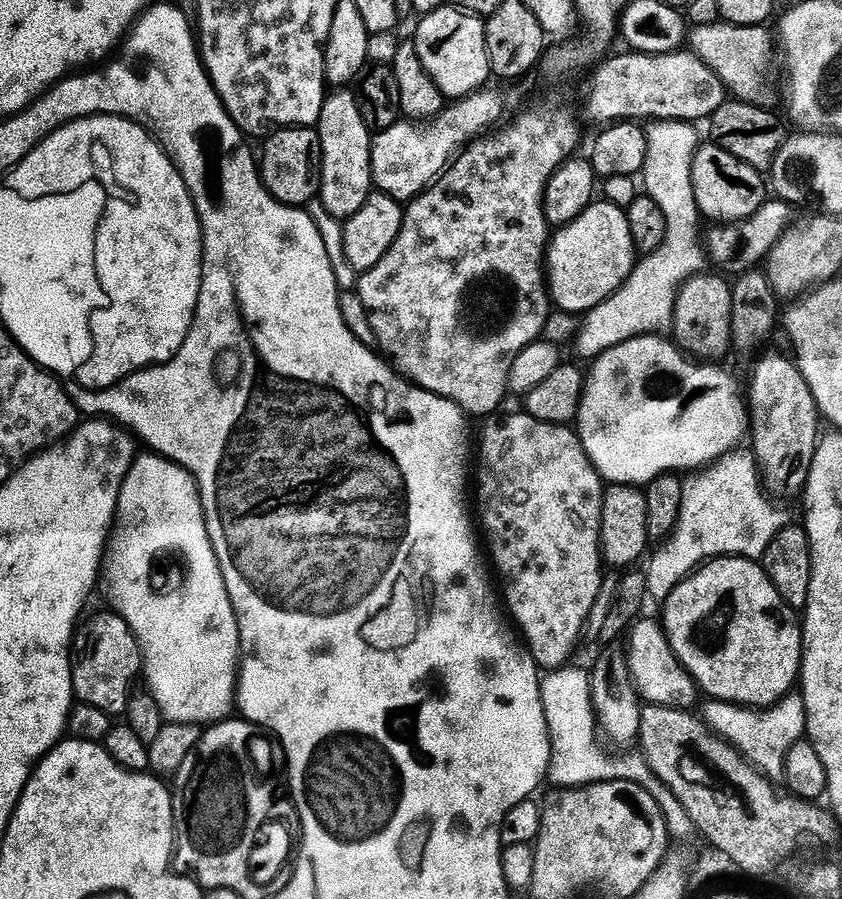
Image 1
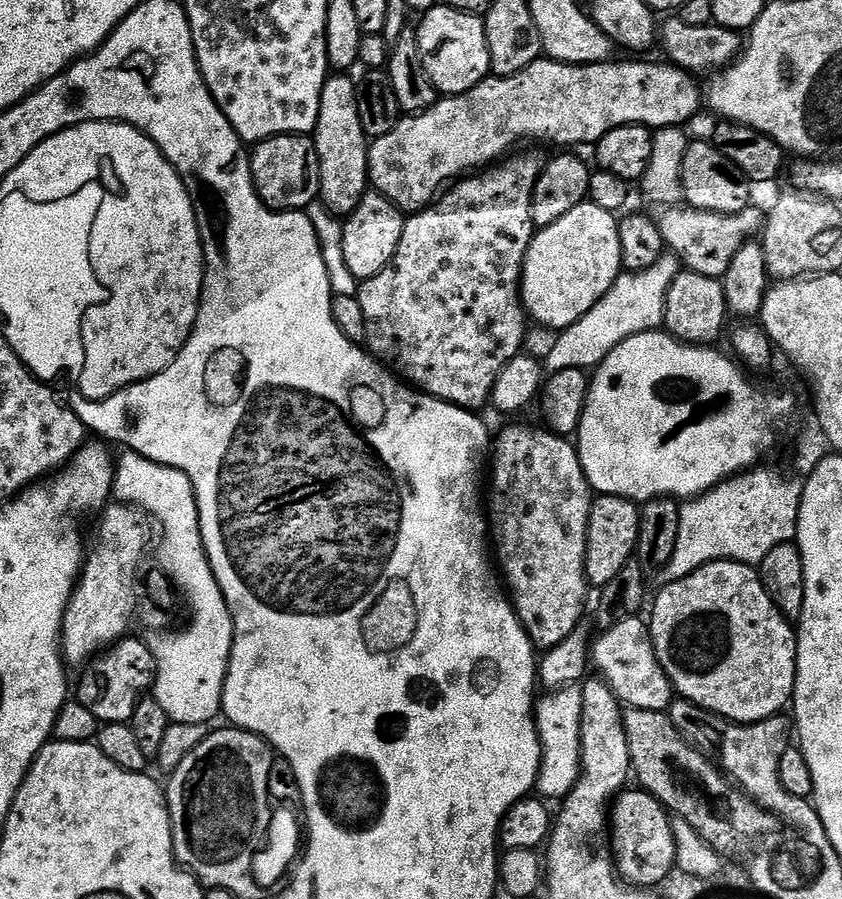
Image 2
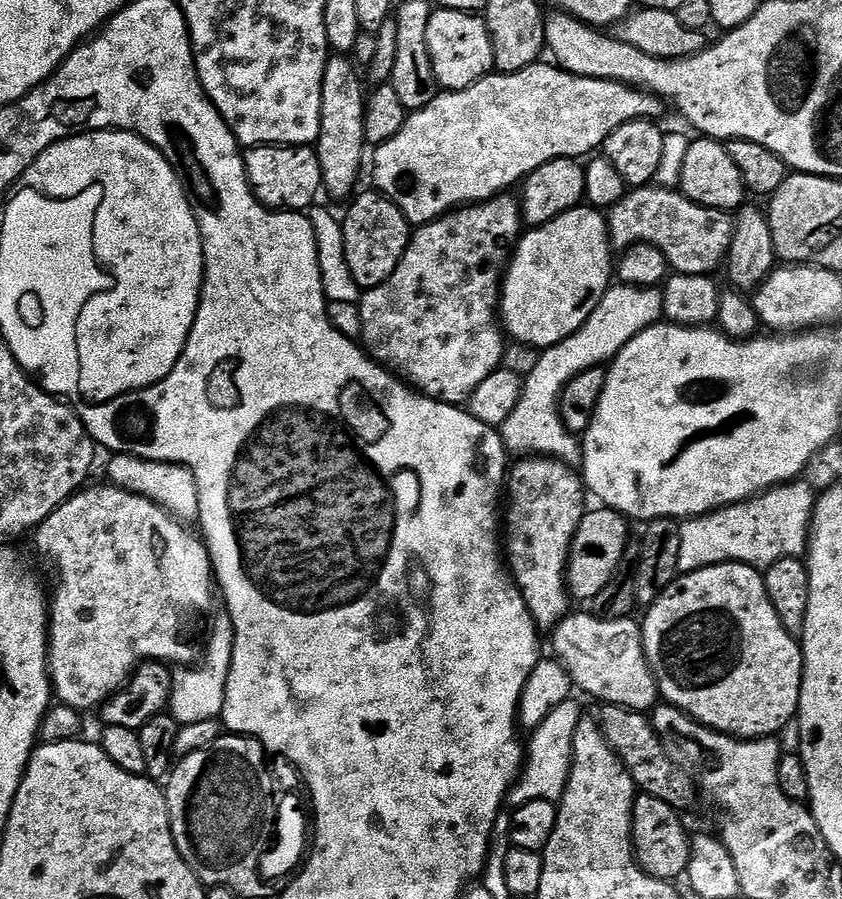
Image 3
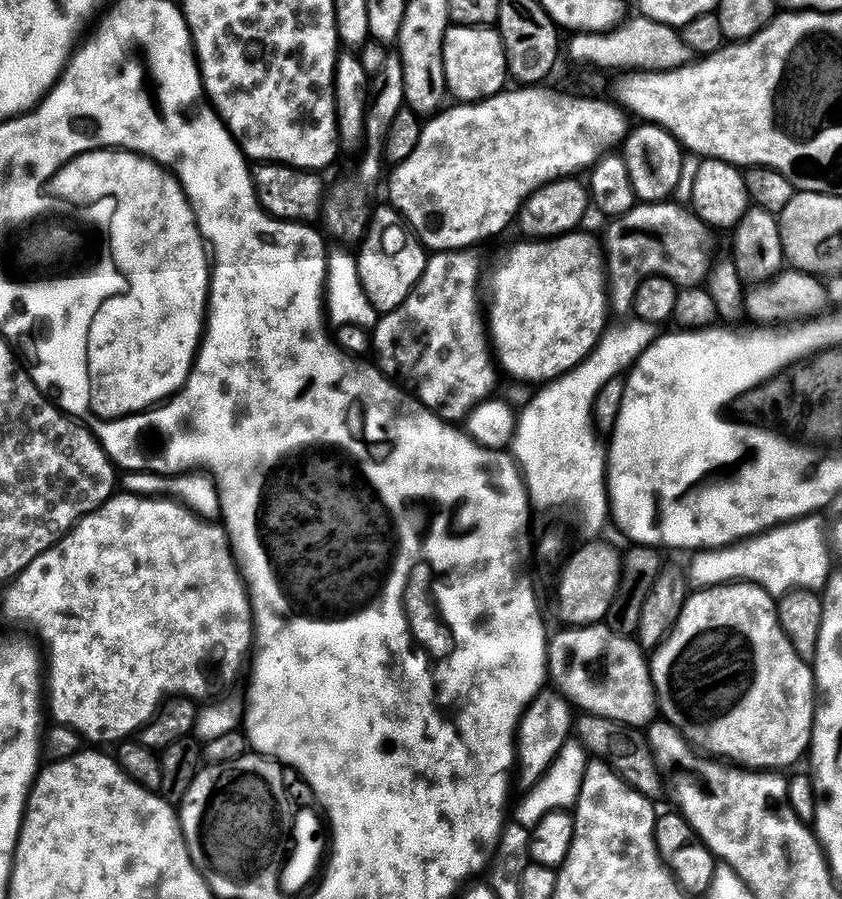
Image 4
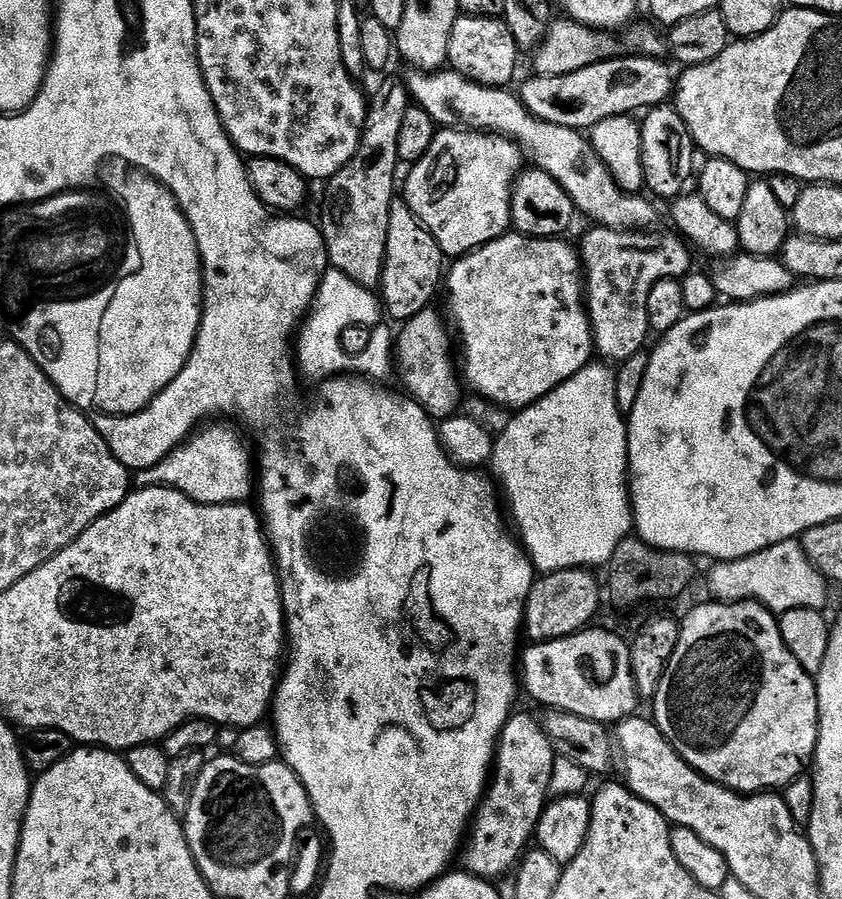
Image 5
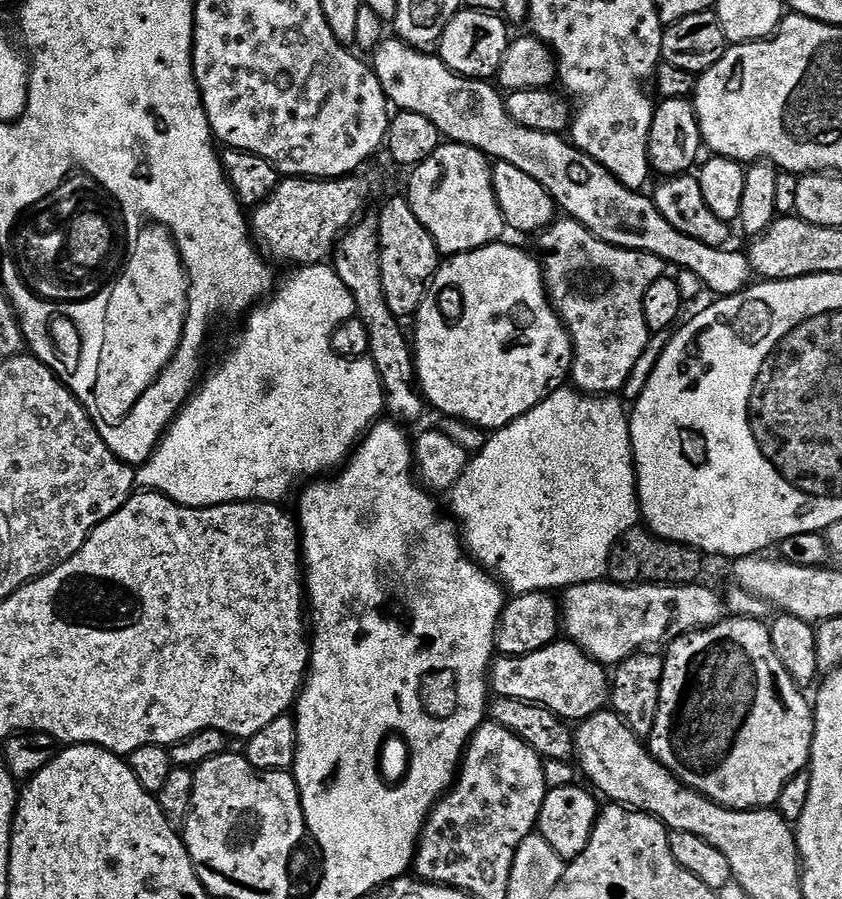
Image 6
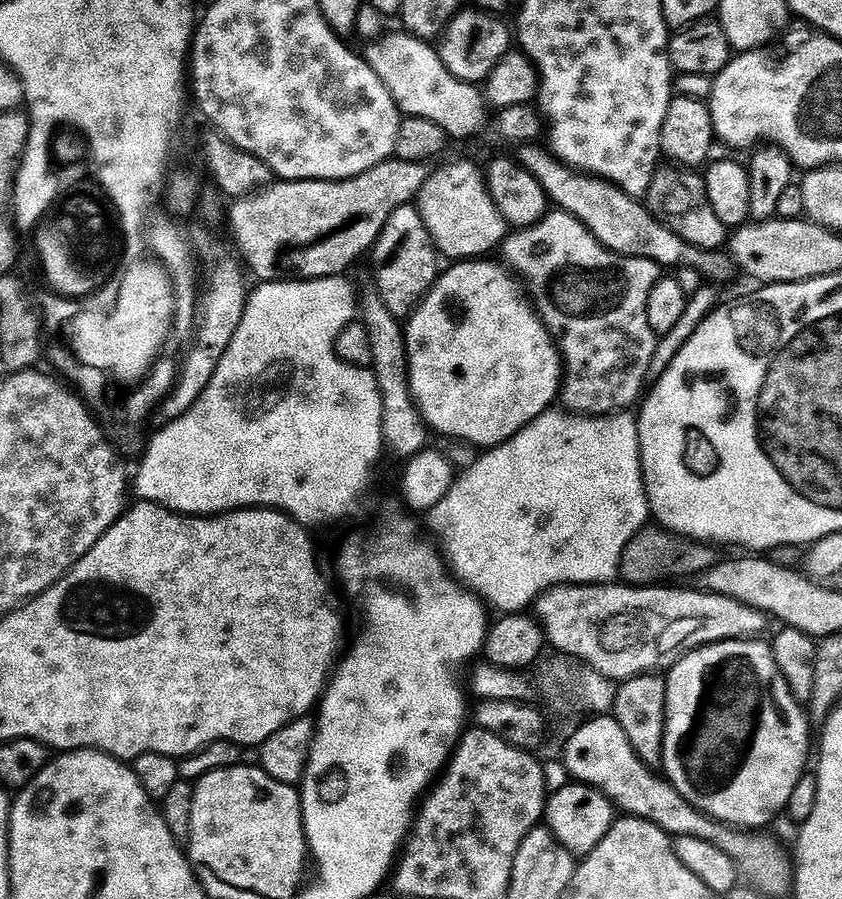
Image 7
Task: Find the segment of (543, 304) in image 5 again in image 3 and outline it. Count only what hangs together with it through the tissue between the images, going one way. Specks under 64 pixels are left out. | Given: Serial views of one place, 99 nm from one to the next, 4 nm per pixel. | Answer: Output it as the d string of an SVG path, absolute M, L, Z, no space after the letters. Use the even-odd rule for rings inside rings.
M591 206L572 208L571 211L562 214L548 224L542 224L533 227L531 230L525 231L515 245L514 255L511 257L510 263L507 265L506 277L502 284L502 324L506 329L507 335L511 337L511 339L513 336L513 338L520 344L529 344L530 347L536 348L535 350L552 348L556 344L561 344L564 340L575 335L575 333L587 323L590 314L592 314L597 305L602 302L602 298L608 293L608 289L613 283L614 260L612 264L612 252L614 253L614 245L610 239L608 221L605 213Z

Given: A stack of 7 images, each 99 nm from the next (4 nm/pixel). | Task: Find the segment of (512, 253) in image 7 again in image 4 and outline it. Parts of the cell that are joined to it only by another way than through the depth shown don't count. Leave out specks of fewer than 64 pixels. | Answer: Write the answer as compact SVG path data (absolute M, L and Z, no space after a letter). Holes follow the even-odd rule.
M643 202L637 203L635 208L630 209L624 216L615 217L611 221L612 224L605 230L604 236L602 235L602 247L604 249L604 255L606 257L606 280L610 285L610 308L613 313L616 312L620 316L627 317L632 312L632 307L636 301L636 291L641 282L648 276L664 276L667 280L674 280L677 282L704 282L708 278L708 270L710 267L710 255L708 256L708 235L710 235L710 229L708 225L703 224L700 217L693 214L687 207L679 208L676 202L661 202L658 204L646 204Z

